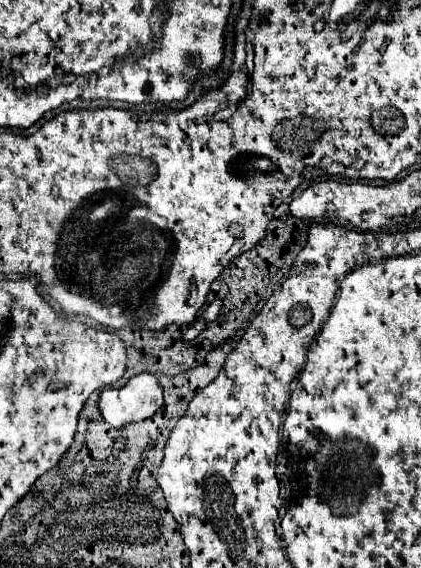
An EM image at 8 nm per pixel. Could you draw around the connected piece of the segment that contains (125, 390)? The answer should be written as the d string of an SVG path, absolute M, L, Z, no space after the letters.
M148 372L130 378L128 384L120 390L102 390L98 398L102 418L114 428L122 428L130 422L140 422L154 416L162 404L162 388L156 376Z

